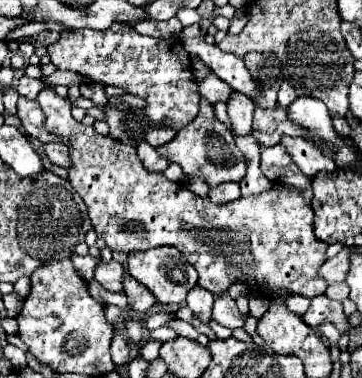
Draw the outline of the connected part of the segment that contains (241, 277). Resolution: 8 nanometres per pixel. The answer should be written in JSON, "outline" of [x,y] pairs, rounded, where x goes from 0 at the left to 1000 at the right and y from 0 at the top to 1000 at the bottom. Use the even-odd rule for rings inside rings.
{"outline":[[[124,225],[108,241],[102,272],[124,299],[124,341],[169,368],[185,368],[191,389],[191,468],[207,505],[229,521],[251,595],[268,627],[290,632],[290,648],[307,664],[406,664],[445,648],[478,648],[500,664],[500,675],[544,712],[550,754],[599,780],[605,770],[627,770],[627,759],[649,743],[682,743],[693,754],[727,754],[727,765],[704,765],[710,775],[738,775],[754,759],[787,759],[804,775],[870,786],[892,780],[903,754],[881,738],[876,717],[898,690],[903,643],[881,638],[865,622],[865,553],[837,526],[831,511],[793,511],[776,500],[749,500],[738,511],[655,526],[627,542],[588,542],[577,526],[555,526],[533,516],[511,489],[467,479],[456,463],[417,463],[384,431],[373,410],[373,389],[329,378],[307,362],[273,357],[257,336],[235,336],[196,310],[196,272],[180,257],[152,246],[146,225]]]}

